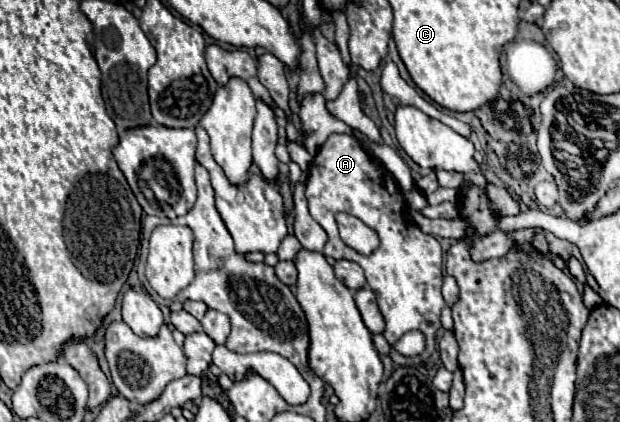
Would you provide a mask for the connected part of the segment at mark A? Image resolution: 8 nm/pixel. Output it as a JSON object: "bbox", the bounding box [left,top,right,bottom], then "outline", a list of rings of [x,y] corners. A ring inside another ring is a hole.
{"bbox":[305,134,445,366],"outline":[[[331,134],[327,142],[319,148],[309,172],[305,196],[309,202],[309,214],[323,226],[329,236],[323,254],[335,260],[353,260],[365,270],[367,284],[375,292],[377,306],[385,318],[383,336],[389,346],[393,346],[409,330],[421,330],[425,334],[427,348],[421,356],[405,358],[391,348],[391,360],[397,366],[421,364],[435,350],[435,332],[437,328],[441,328],[439,314],[445,306],[441,293],[443,258],[439,242],[405,220],[405,202],[401,192],[397,190],[397,184],[393,182],[389,172],[379,162],[375,162],[351,136]],[[337,212],[357,216],[379,234],[381,244],[371,256],[361,256],[353,248],[345,246],[337,232]]]}

